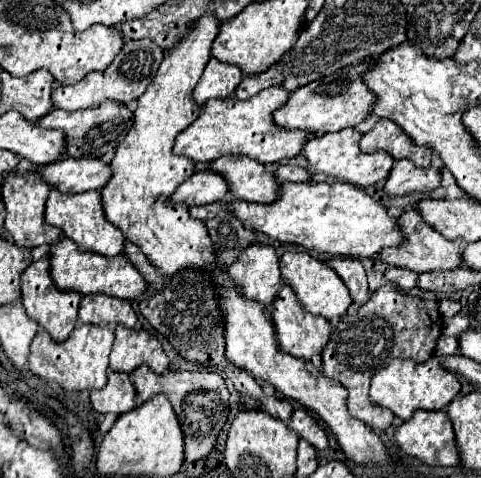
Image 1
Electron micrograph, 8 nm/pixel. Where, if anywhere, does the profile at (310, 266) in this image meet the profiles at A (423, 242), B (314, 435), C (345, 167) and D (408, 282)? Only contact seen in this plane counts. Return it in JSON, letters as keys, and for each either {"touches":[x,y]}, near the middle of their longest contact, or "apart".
{"A":"apart","B":"apart","C":"apart","D":"apart"}

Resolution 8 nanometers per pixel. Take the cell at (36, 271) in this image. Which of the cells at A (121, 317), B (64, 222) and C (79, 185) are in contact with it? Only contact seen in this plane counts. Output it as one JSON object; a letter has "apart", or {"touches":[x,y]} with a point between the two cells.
{"A":{"touches":[78,309]},"B":"apart","C":"apart"}

